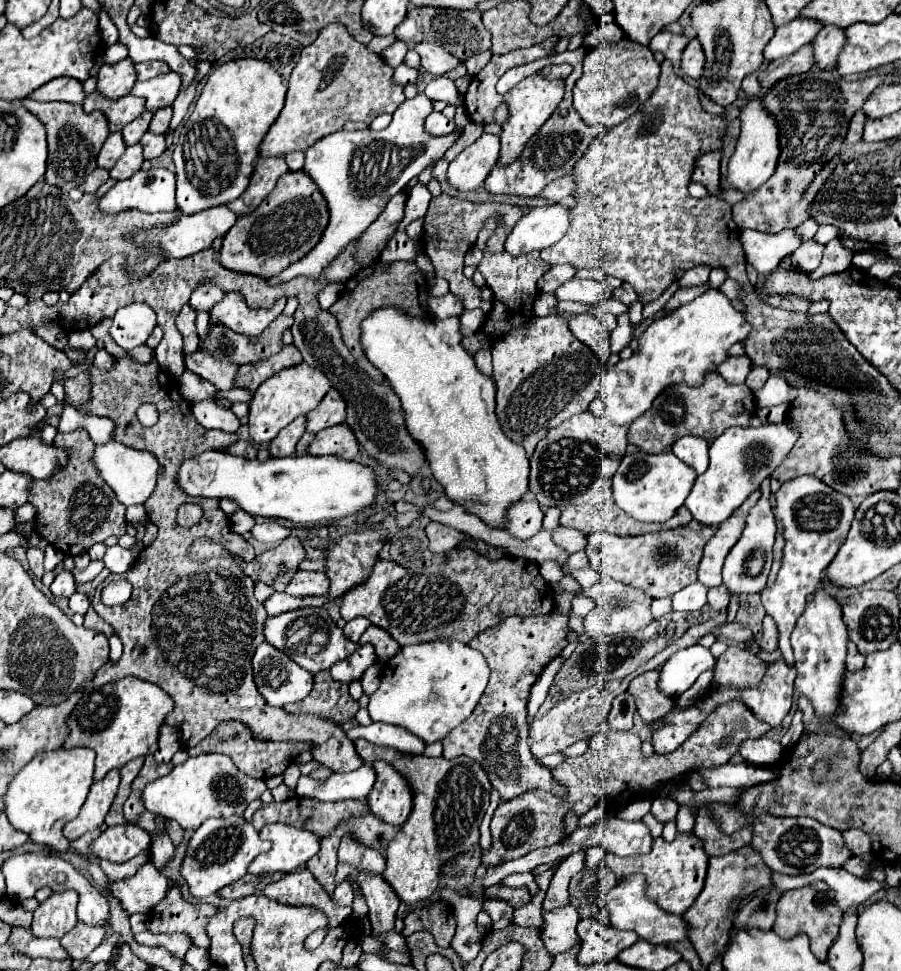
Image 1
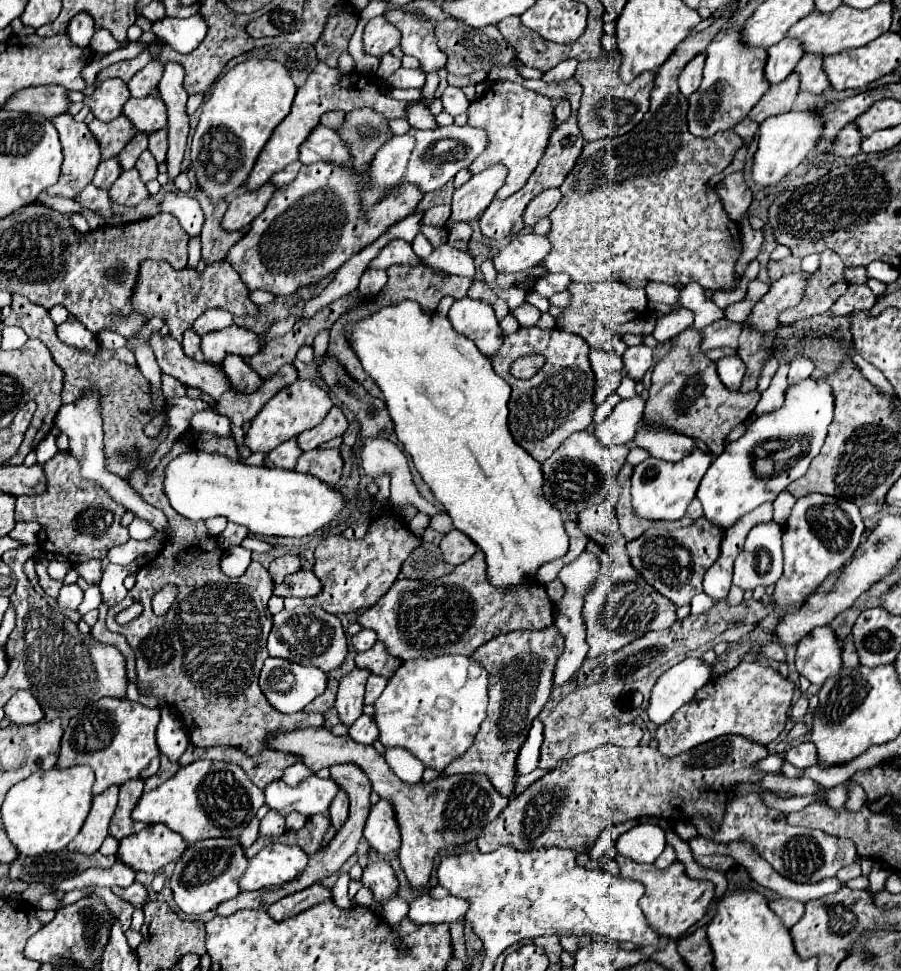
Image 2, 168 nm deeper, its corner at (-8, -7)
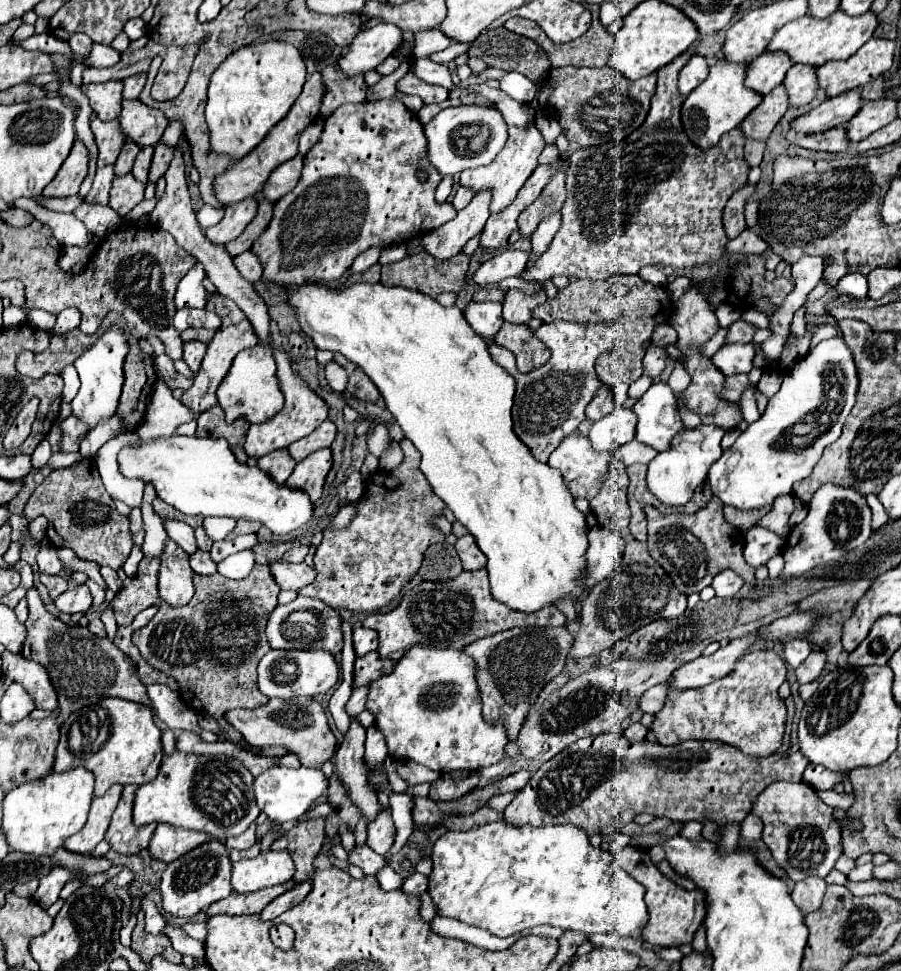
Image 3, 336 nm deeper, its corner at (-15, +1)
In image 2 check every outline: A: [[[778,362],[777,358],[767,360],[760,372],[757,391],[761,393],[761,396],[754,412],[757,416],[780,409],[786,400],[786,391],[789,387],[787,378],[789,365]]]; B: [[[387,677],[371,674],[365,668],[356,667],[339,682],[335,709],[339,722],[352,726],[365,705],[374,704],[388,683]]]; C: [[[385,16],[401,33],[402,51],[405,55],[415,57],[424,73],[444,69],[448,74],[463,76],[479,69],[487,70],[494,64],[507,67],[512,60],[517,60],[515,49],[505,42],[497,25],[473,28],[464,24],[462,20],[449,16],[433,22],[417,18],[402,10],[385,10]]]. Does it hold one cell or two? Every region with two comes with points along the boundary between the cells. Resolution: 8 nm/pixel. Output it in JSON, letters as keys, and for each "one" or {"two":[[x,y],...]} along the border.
{"A":{"two":[[779,364],[769,384],[761,393]]},"B":{"two":[[371,674],[365,682],[363,694],[363,702],[365,704]]},"C":{"two":[[433,22],[433,34],[437,46],[447,56],[446,69]]}}

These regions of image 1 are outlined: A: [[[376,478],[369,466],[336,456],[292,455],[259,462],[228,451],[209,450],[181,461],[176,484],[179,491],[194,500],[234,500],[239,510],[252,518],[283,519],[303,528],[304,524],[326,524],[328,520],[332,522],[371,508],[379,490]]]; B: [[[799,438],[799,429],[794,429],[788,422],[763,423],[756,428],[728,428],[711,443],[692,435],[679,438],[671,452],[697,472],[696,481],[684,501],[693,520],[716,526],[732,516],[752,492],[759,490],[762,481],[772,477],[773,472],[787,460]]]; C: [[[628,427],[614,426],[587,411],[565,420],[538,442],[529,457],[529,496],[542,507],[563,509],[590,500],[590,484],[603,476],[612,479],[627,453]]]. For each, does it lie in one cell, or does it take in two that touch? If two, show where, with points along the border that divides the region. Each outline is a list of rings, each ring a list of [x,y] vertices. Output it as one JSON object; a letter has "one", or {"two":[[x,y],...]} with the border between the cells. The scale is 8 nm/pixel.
{"A":"one","B":{"two":[[709,443],[707,466],[697,475]]},"C":"one"}

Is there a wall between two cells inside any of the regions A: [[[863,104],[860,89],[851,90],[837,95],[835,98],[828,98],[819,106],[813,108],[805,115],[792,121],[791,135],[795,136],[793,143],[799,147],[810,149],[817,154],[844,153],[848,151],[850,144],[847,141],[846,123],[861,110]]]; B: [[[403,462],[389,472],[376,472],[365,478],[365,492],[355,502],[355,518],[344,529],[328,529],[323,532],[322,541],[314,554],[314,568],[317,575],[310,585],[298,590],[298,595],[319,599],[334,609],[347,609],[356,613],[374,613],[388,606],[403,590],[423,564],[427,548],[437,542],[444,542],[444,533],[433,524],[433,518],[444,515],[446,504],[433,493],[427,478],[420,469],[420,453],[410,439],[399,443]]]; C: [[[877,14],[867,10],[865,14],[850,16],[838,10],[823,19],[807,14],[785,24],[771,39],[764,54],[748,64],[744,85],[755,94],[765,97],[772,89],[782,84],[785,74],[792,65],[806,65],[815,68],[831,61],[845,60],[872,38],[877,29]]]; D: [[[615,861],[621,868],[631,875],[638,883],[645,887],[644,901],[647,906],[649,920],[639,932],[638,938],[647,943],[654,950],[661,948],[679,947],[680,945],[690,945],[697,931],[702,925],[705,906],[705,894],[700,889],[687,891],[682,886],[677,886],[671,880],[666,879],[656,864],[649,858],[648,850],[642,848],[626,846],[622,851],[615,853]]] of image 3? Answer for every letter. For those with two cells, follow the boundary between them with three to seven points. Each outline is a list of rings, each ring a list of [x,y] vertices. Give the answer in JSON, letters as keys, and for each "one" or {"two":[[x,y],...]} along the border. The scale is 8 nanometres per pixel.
{"A":{"two":[[844,125],[839,124],[821,132],[810,132],[795,136]]},"B":"one","C":{"two":[[765,52],[780,50],[788,56],[792,64]]},"D":"one"}

